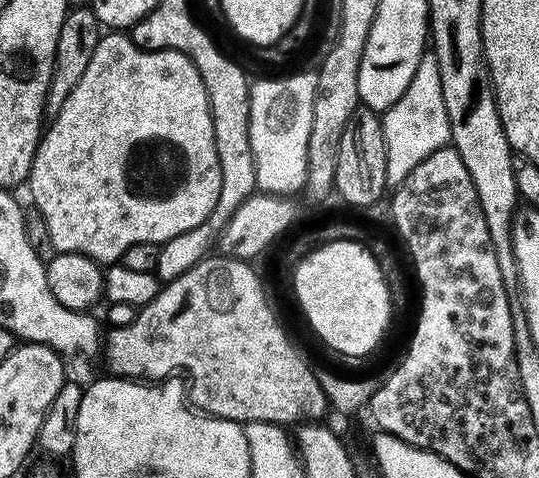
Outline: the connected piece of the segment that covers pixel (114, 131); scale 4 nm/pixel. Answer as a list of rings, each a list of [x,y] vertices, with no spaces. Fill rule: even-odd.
[[[111,30],[100,35],[97,50],[93,50],[93,58],[89,58],[89,66],[81,76],[81,82],[73,88],[69,98],[54,115],[55,122],[44,131],[29,177],[29,189],[35,199],[38,215],[43,217],[43,226],[47,237],[56,253],[72,252],[96,260],[100,266],[110,266],[122,261],[125,250],[129,246],[137,246],[137,242],[149,242],[162,246],[169,238],[177,238],[177,234],[185,234],[213,214],[213,206],[217,206],[217,198],[221,194],[221,166],[217,162],[217,146],[213,134],[213,118],[207,91],[203,79],[193,62],[185,54],[170,50],[148,50],[139,48],[130,35],[119,30]]]

